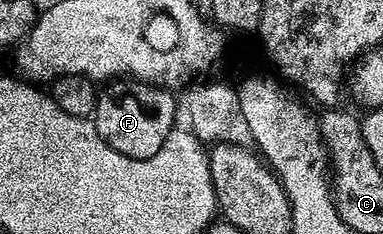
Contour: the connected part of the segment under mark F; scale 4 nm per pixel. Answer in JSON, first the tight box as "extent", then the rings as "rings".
{"extent":[92,80,179,160],"rings":[[[113,80],[108,83],[98,93],[97,107],[92,116],[92,124],[97,130],[97,134],[115,152],[119,152],[128,158],[135,160],[147,160],[163,148],[163,144],[169,139],[169,134],[175,128],[173,122],[177,118],[177,108],[179,112],[179,102],[173,99],[174,91],[169,88],[151,86],[148,82],[139,82],[136,80]]]}

